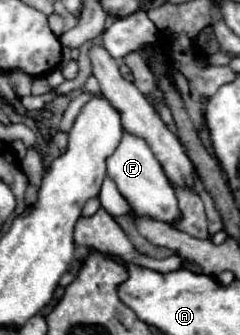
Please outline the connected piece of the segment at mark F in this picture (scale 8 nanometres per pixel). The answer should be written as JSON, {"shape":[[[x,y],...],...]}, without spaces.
{"shape":[[[124,132],[124,138],[116,152],[108,158],[108,176],[114,180],[120,194],[128,200],[134,214],[146,216],[152,220],[160,220],[166,224],[176,224],[182,220],[182,212],[178,208],[178,198],[174,192],[174,186],[168,182],[166,174],[162,172],[162,166],[154,158],[152,150],[142,138],[136,138],[128,132]]]}

